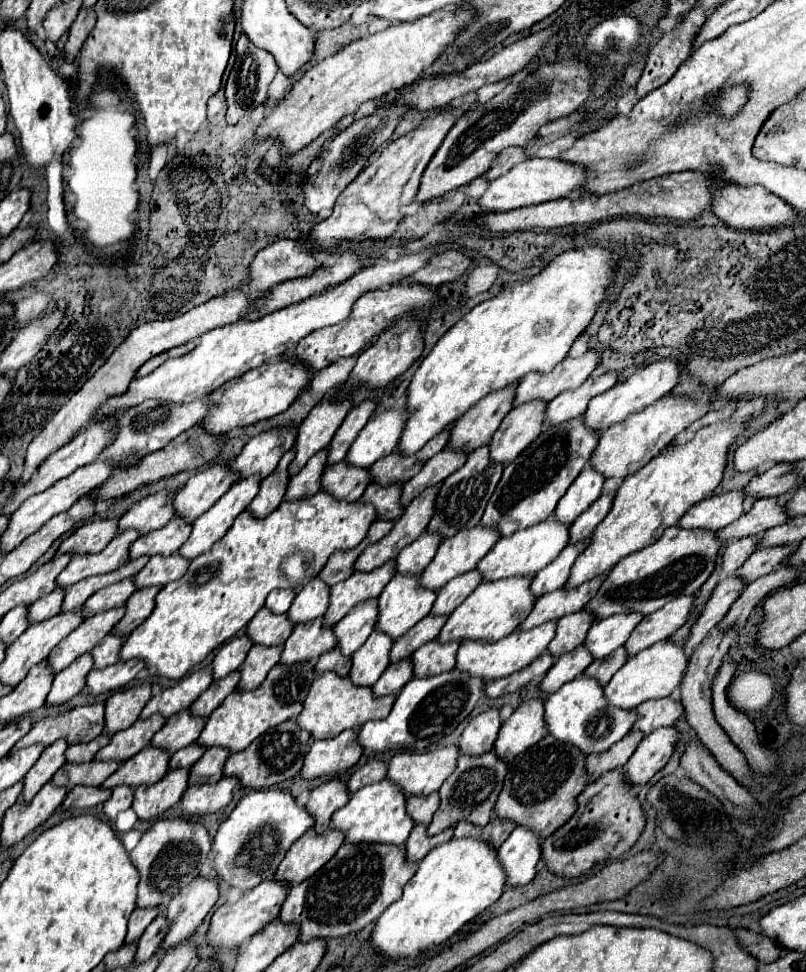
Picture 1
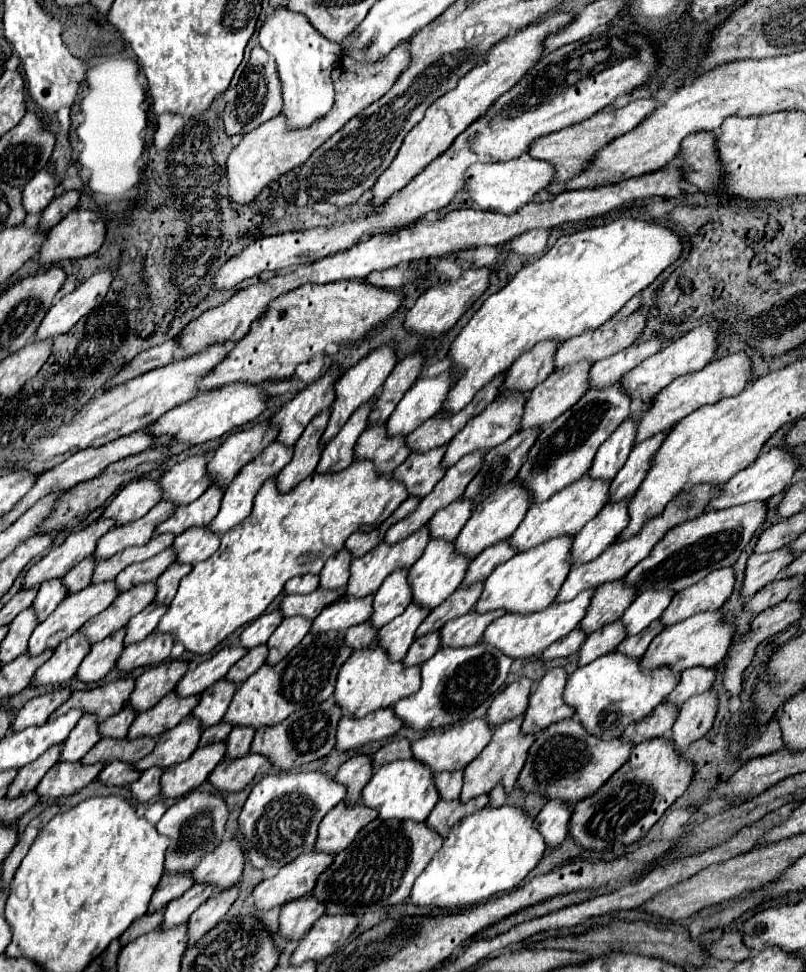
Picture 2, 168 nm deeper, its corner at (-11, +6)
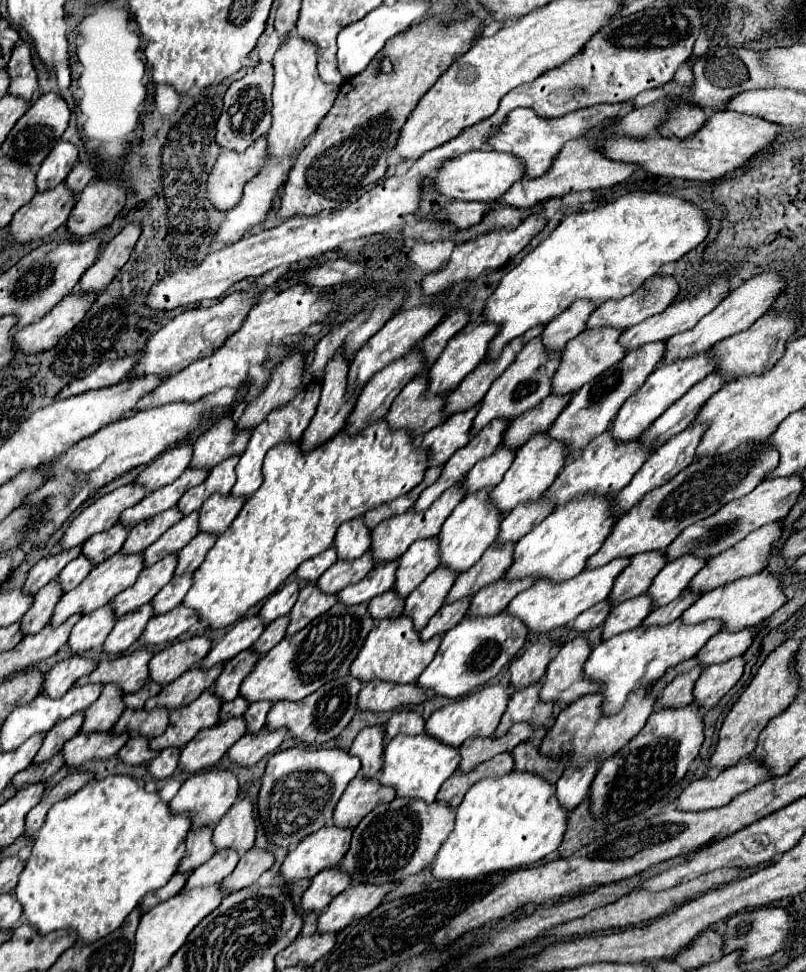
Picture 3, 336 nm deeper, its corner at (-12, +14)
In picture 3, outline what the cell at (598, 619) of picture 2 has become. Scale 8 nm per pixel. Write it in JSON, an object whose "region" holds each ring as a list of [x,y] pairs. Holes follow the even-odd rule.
{"region":[[[664,551],[660,553],[640,553],[640,557],[632,557],[630,565],[618,575],[614,589],[608,599],[612,599],[614,605],[632,599],[640,593],[648,591],[648,585],[654,581],[656,573],[668,563],[664,557]]]}

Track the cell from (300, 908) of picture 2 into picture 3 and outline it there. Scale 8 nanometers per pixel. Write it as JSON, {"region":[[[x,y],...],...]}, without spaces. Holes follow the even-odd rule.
{"region":[[[328,867],[320,871],[314,879],[312,885],[306,889],[302,897],[302,909],[304,911],[324,911],[324,907],[344,889],[350,887],[352,881],[348,881],[346,873],[340,873],[340,869]]]}

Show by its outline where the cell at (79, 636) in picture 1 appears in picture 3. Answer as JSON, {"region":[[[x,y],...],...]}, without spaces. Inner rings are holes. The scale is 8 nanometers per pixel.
{"region":[[[170,553],[156,565],[146,567],[132,587],[124,589],[120,595],[116,595],[112,599],[116,617],[122,617],[130,611],[142,607],[144,603],[152,601],[152,597],[174,577],[176,565],[178,565],[178,553]]]}

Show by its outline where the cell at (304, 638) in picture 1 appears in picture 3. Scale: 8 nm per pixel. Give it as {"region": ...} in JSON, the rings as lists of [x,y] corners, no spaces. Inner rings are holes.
{"region":[[[388,561],[388,565],[376,565],[362,581],[344,587],[338,593],[338,601],[344,605],[364,603],[392,589],[394,581],[396,581],[396,561]]]}

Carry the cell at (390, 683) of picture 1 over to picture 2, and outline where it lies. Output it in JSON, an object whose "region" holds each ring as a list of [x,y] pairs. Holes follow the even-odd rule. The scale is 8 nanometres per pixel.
{"region":[[[427,633],[427,635],[413,641],[413,645],[409,647],[409,651],[403,659],[403,665],[407,665],[407,667],[423,665],[437,651],[439,651],[439,633]]]}

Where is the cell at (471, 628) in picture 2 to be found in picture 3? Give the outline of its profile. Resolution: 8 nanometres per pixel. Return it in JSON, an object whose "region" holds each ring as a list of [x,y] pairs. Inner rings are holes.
{"region":[[[524,577],[524,581],[508,581],[508,579],[498,579],[492,585],[486,585],[480,589],[470,603],[468,617],[472,615],[496,615],[508,607],[508,603],[524,589],[528,589],[536,579],[534,577]]]}

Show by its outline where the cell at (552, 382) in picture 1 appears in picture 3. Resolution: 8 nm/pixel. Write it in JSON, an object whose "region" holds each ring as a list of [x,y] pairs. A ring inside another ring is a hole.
{"region":[[[654,275],[644,285],[640,285],[636,293],[630,293],[628,297],[624,297],[624,301],[608,301],[608,305],[600,305],[588,319],[588,329],[596,329],[596,327],[628,329],[632,325],[638,325],[640,321],[664,311],[676,299],[678,291],[680,291],[680,285],[672,275]]]}

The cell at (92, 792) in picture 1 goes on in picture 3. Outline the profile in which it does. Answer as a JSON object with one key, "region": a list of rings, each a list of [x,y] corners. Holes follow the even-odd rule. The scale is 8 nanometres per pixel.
{"region":[[[134,735],[128,739],[128,743],[120,749],[120,759],[124,759],[126,763],[132,763],[132,765],[142,765],[142,763],[148,763],[152,761],[158,751],[152,751],[148,747],[148,739],[142,737],[142,735]]]}

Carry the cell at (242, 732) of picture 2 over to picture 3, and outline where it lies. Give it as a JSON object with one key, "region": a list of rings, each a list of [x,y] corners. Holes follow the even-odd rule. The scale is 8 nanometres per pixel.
{"region":[[[268,701],[250,703],[248,711],[244,713],[244,719],[246,719],[246,723],[248,723],[248,731],[250,731],[250,733],[256,733],[258,729],[264,727],[264,723],[266,723],[266,715],[268,715],[270,707],[272,707],[272,703],[268,703]]]}

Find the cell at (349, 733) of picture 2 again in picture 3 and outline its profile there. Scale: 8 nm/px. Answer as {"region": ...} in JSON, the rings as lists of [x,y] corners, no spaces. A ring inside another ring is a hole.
{"region":[[[370,681],[360,691],[358,709],[360,711],[394,711],[394,709],[418,705],[422,701],[426,701],[426,693],[416,683],[392,685],[386,681]]]}

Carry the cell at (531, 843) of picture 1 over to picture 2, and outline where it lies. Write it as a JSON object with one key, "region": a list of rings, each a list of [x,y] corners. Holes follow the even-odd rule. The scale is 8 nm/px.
{"region":[[[549,801],[539,815],[535,817],[535,827],[545,837],[547,851],[555,851],[561,841],[567,837],[567,823],[571,817],[571,807],[563,805],[561,801]]]}

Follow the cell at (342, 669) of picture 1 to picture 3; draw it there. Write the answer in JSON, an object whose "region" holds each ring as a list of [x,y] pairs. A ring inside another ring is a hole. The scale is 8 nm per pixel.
{"region":[[[394,589],[370,601],[370,615],[374,617],[374,621],[386,619],[386,617],[400,617],[402,609],[404,609],[404,599],[396,597]]]}

